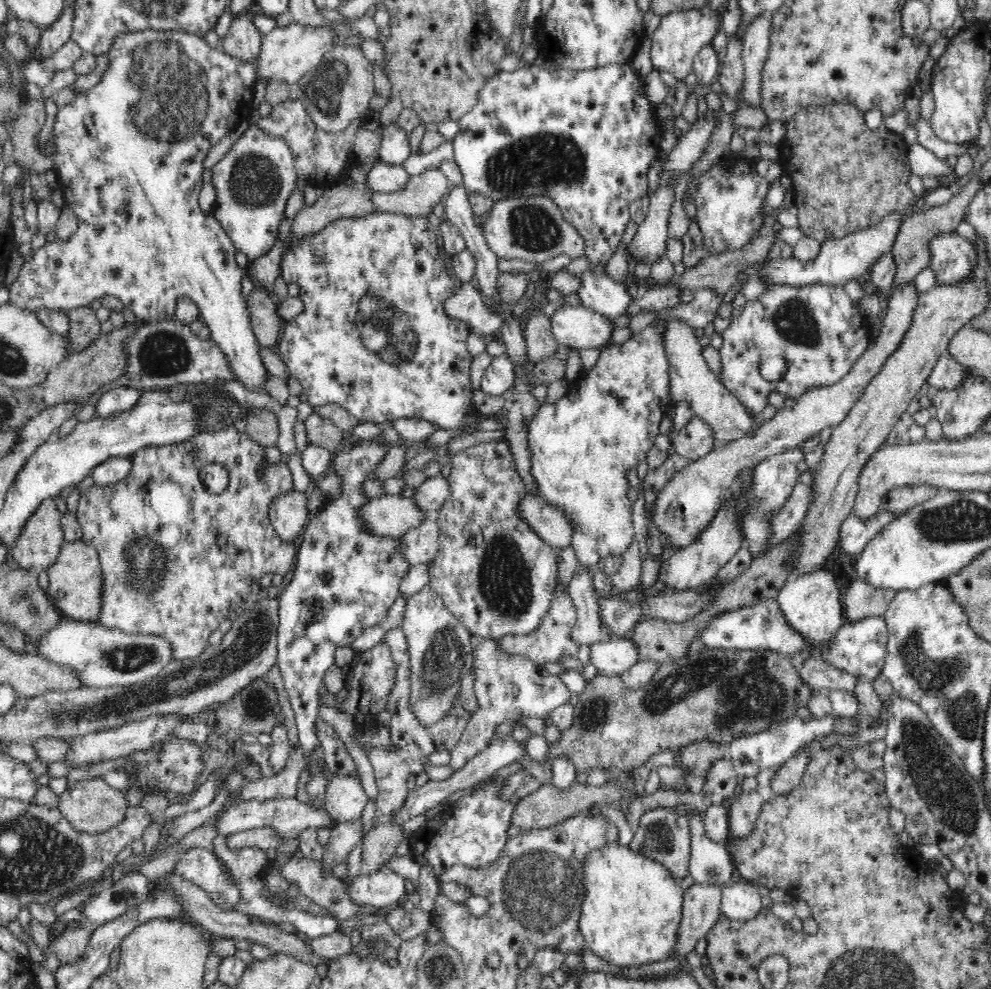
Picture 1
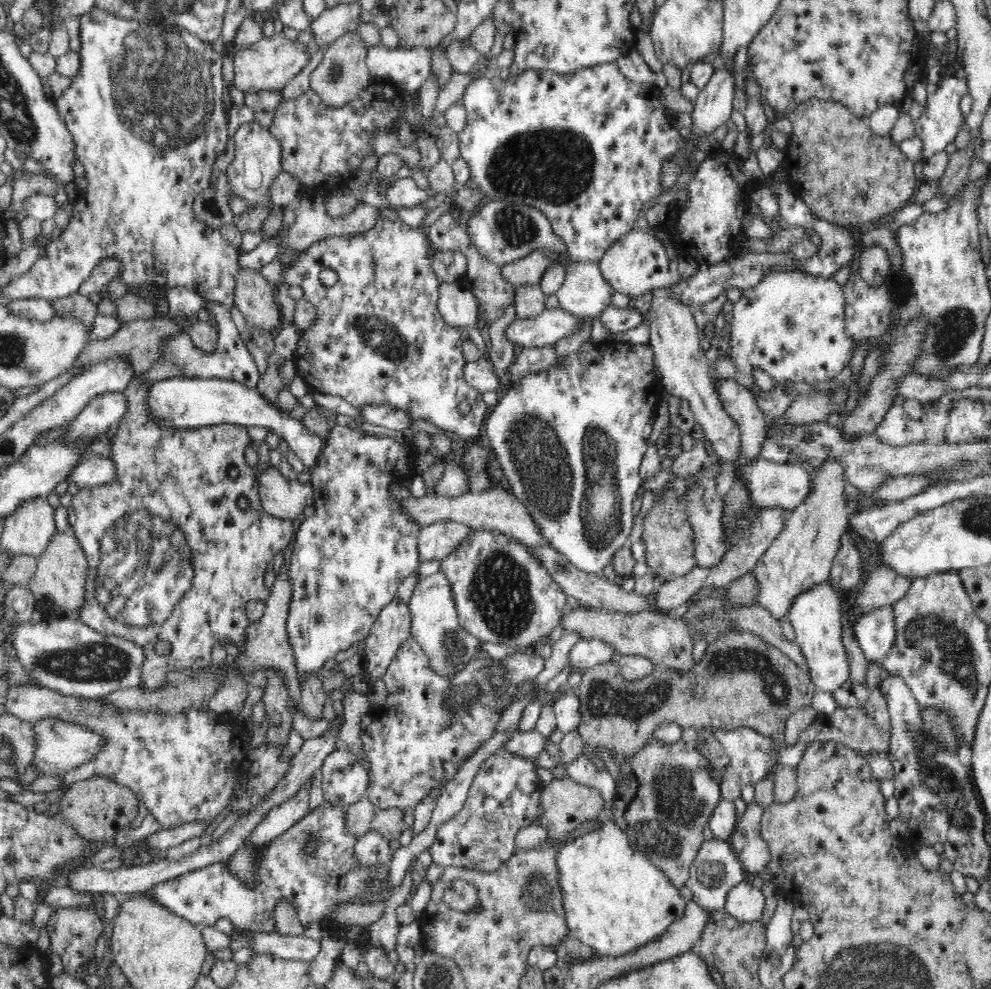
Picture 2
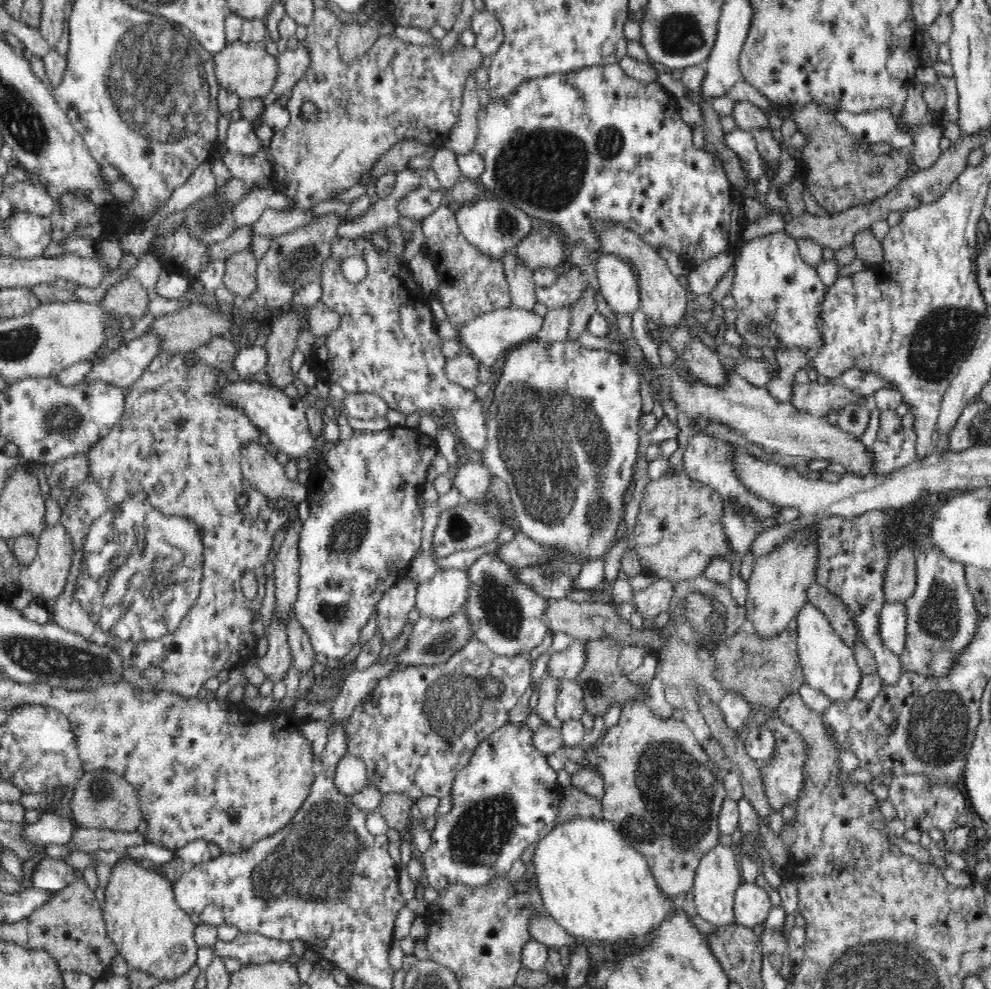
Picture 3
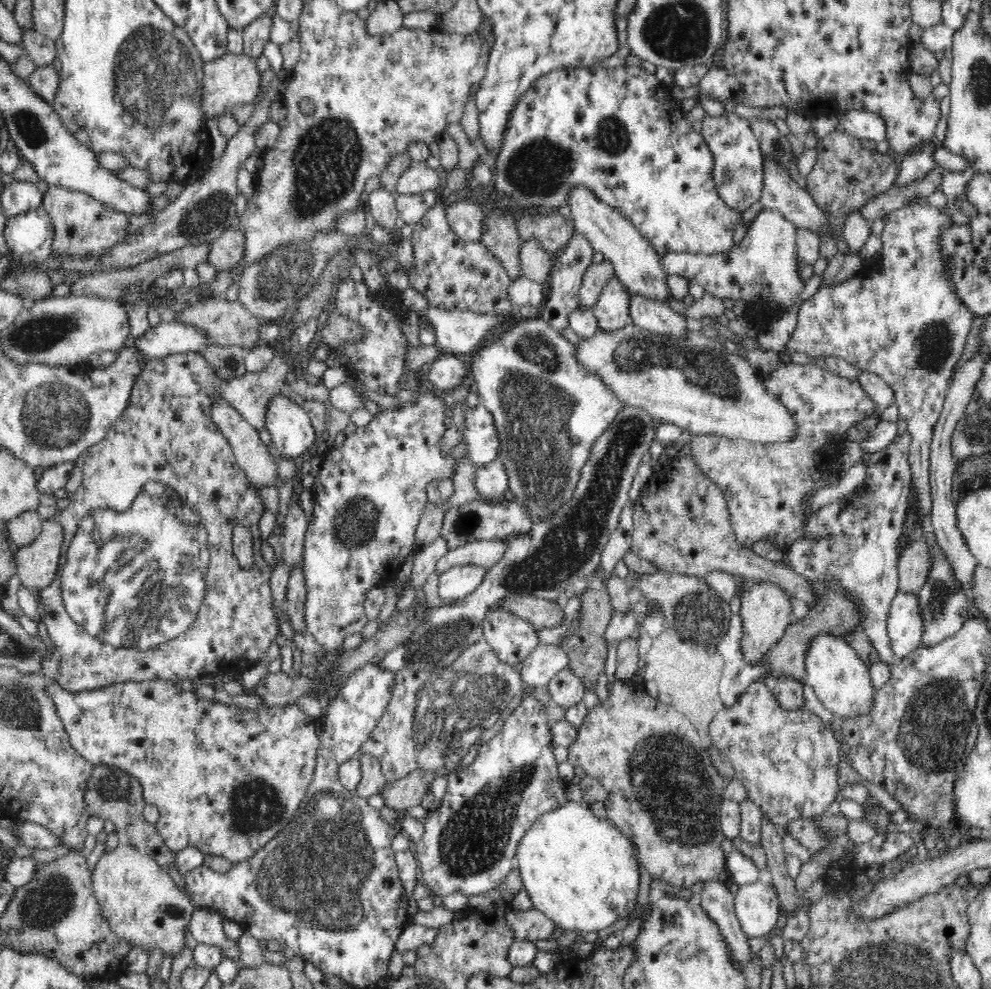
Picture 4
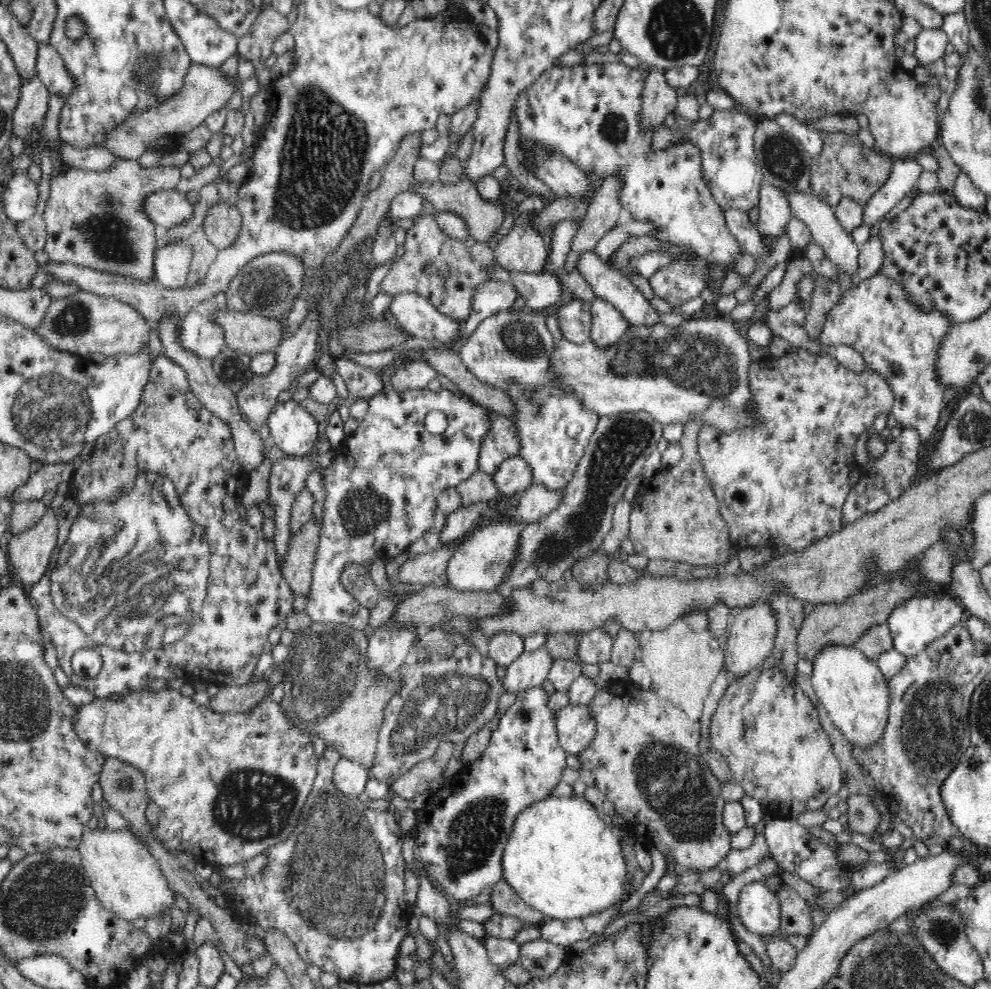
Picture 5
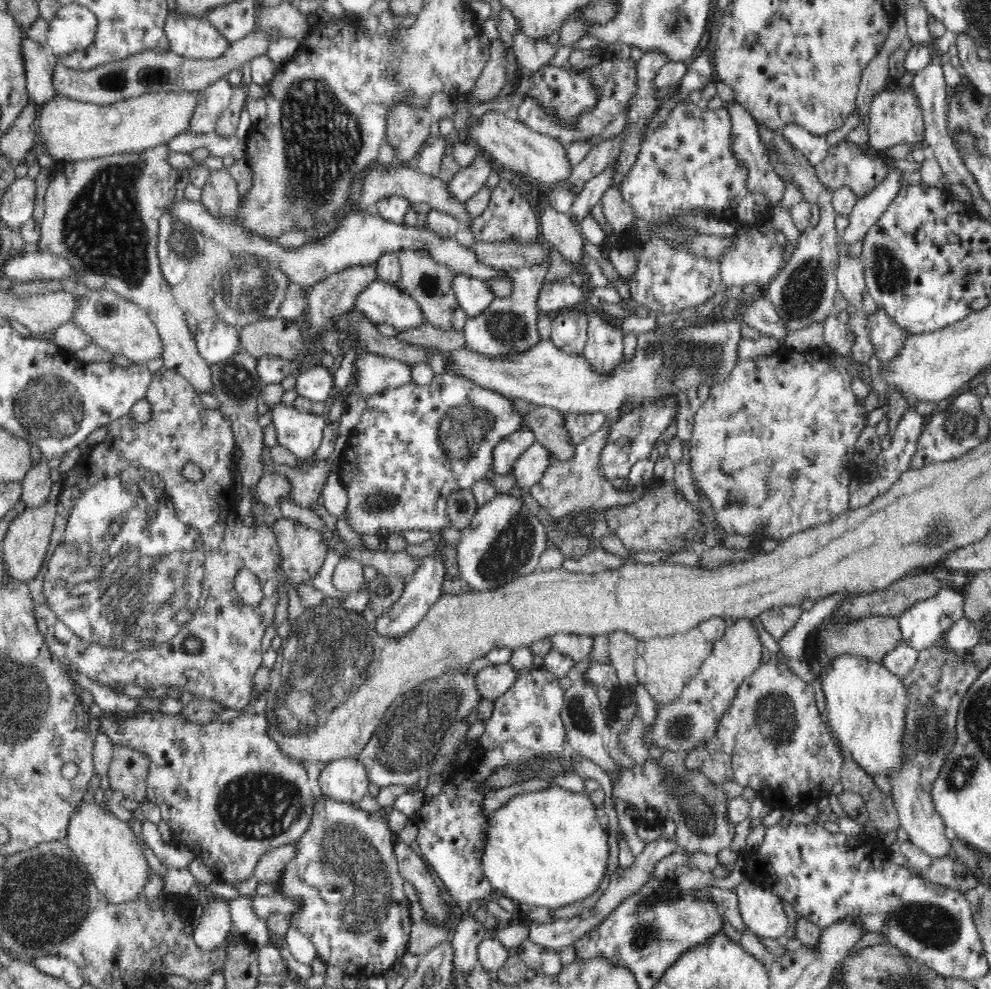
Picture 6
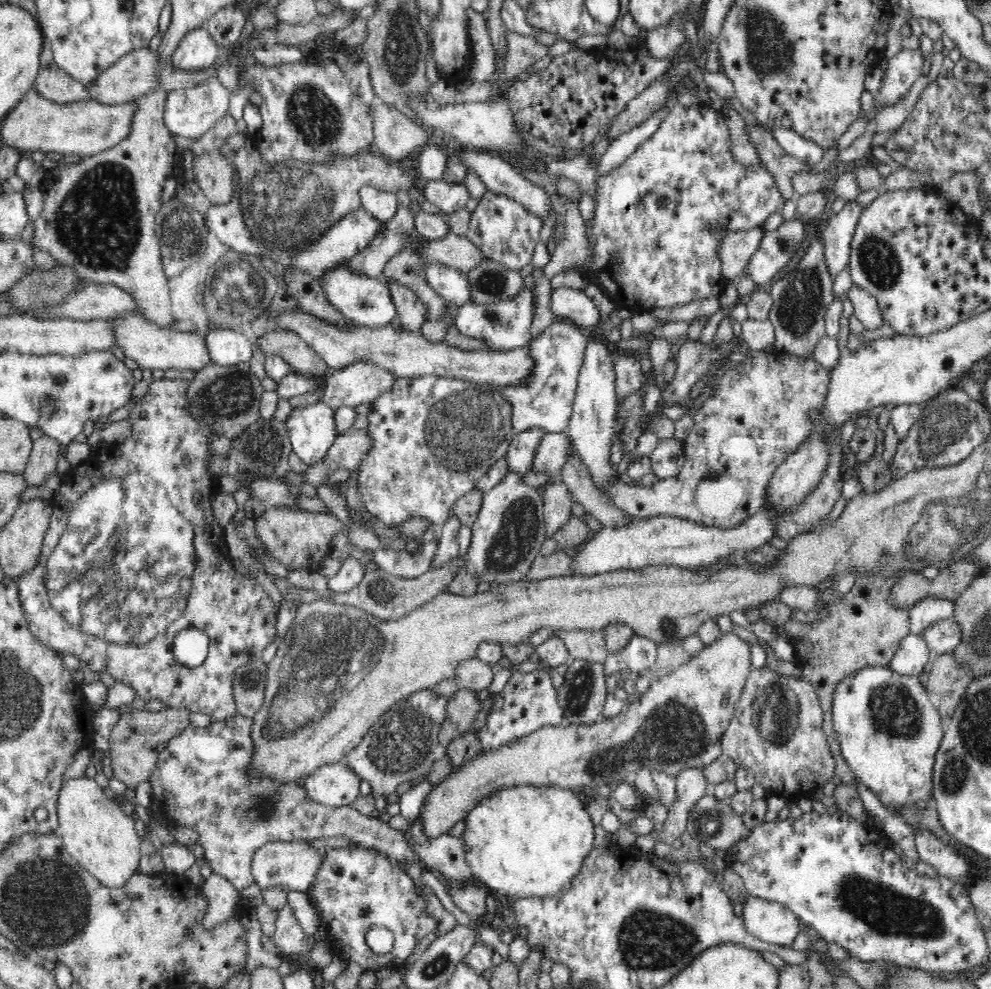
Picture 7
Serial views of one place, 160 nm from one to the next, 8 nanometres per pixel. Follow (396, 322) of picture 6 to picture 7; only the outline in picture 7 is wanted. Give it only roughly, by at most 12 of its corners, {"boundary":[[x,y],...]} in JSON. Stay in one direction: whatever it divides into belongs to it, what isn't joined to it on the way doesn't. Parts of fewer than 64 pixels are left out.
{"boundary":[[346,262],[318,282],[328,301],[358,326],[398,317],[381,277]]}

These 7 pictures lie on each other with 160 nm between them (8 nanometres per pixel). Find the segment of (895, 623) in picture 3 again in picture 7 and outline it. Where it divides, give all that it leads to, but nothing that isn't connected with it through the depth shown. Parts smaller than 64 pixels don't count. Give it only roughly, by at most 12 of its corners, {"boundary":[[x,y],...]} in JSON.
{"boundary":[[926,596],[909,611],[910,632],[922,637],[953,618],[954,601]]}

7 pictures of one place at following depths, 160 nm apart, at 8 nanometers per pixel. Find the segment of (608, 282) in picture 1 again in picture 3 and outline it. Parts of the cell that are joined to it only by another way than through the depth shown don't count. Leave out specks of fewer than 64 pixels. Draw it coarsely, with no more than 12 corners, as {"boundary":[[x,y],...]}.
{"boundary":[[572,264],[552,286],[535,286],[536,302],[571,308],[586,290]]}

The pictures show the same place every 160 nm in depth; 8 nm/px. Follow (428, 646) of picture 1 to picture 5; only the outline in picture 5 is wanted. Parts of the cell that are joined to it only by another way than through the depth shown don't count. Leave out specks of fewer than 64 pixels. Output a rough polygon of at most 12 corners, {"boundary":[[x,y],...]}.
{"boundary":[[516,522],[474,530],[445,576],[456,590],[503,590],[519,553]]}

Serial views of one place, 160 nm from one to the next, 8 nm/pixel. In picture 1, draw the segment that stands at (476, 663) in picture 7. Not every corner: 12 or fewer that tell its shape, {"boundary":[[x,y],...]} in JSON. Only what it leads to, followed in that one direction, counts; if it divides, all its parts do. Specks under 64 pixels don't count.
{"boundary":[[627,638],[596,642],[590,660],[598,672],[621,676],[641,661]]}

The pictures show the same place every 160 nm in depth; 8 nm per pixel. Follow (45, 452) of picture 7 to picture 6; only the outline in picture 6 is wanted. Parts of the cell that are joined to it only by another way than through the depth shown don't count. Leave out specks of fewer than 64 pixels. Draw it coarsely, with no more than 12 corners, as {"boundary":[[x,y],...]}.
{"boundary":[[31,465],[20,481],[26,508],[45,506],[49,500],[51,468]]}

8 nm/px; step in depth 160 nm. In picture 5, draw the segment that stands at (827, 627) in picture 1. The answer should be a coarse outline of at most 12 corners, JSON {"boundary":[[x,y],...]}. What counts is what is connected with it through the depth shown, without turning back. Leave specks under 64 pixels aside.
{"boundary":[[827,645],[811,682],[852,746],[881,739],[891,699],[874,659]]}

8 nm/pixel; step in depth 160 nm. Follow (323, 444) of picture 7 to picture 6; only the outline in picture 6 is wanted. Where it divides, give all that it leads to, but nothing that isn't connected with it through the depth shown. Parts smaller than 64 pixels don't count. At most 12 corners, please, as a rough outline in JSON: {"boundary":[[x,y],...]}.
{"boundary":[[274,406],[278,445],[302,460],[319,450],[326,416]]}

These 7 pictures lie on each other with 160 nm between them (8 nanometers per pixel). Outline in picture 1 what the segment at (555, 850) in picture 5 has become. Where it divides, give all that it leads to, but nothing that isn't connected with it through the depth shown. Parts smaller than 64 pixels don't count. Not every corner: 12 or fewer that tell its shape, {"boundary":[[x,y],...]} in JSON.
{"boundary":[[619,842],[586,859],[580,932],[620,967],[669,960],[679,881]]}

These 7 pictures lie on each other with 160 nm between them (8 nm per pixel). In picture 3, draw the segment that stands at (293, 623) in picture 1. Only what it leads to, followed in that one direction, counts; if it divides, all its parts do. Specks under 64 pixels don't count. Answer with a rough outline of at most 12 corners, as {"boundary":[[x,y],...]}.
{"boundary":[[434,440],[317,463],[293,614],[342,659],[420,550]]}

